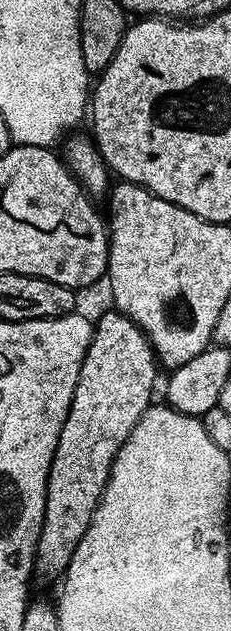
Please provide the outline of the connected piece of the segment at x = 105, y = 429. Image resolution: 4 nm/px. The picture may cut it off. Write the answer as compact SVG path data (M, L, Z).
M116 310L105 312L96 317L93 329L93 341L81 363L77 375L77 385L73 388L69 413L65 416L65 425L61 433L55 436L55 447L52 449L53 461L47 467L45 482L45 506L40 519L41 531L37 534L37 554L35 564L45 572L64 573L71 562L83 534L87 534L89 523L97 513L97 505L101 503L101 494L109 483L109 473L113 471L113 461L117 451L123 447L131 430L139 422L139 418L151 407L149 400L153 396L153 379L157 376L158 365L155 363L153 345L149 343L140 326L128 320Z

